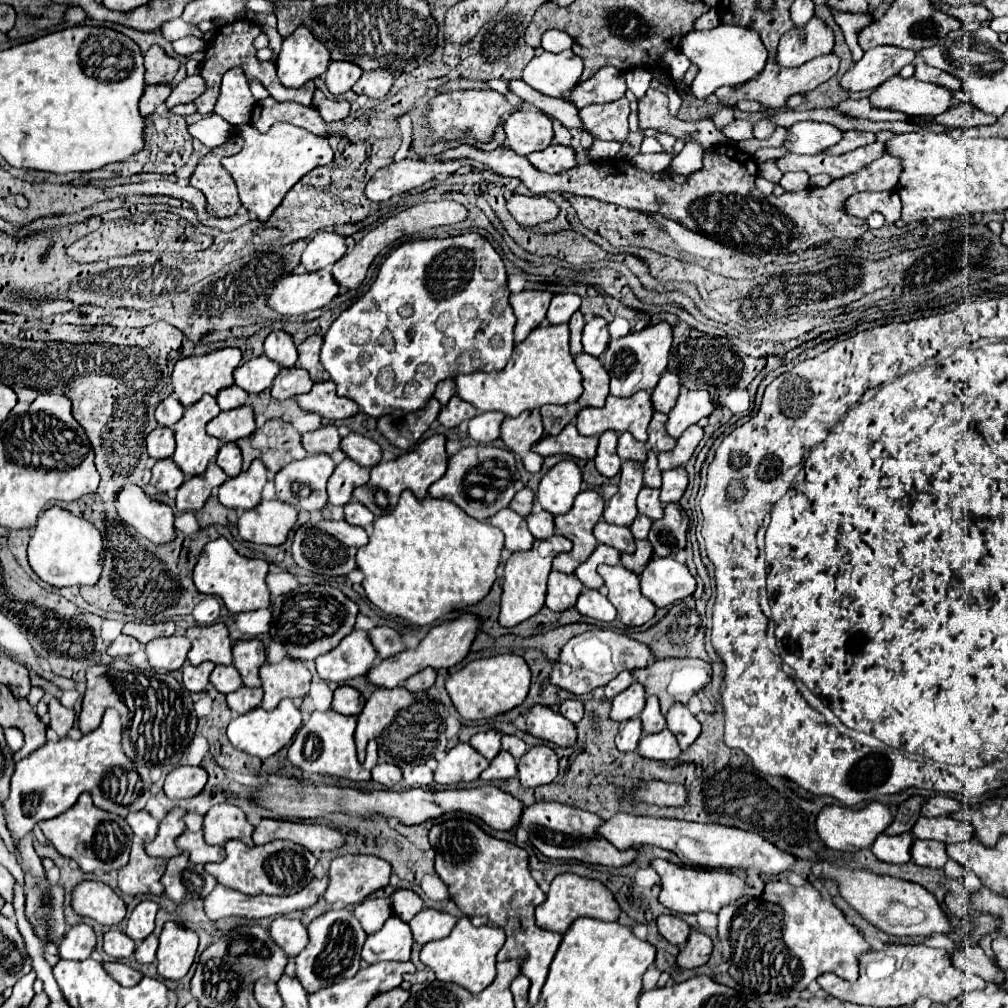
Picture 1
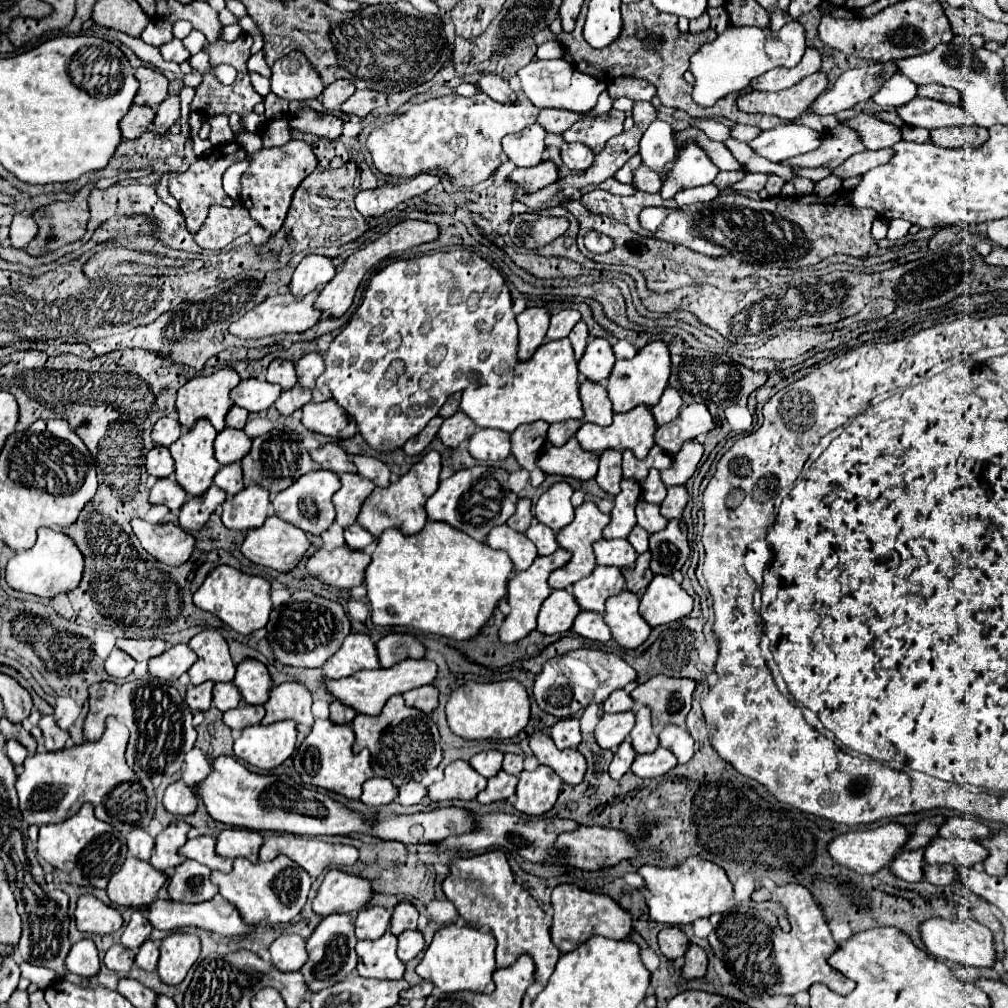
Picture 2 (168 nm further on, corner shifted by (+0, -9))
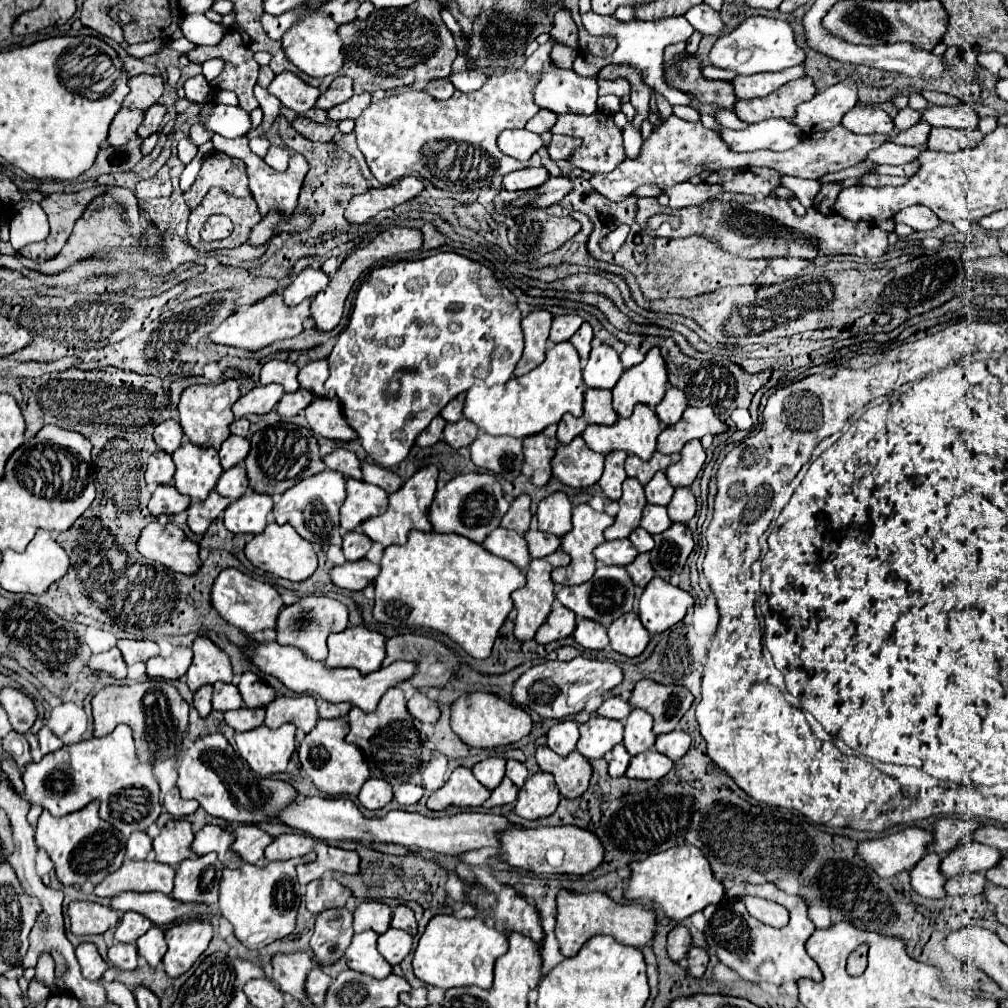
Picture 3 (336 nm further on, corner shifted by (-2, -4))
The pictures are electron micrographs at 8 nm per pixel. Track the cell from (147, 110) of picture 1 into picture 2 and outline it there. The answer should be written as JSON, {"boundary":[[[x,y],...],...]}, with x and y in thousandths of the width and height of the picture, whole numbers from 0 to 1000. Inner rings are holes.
{"boundary":[[[130,104],[128,112],[120,120],[120,136],[122,138],[136,138],[142,130],[148,128],[152,122],[154,110],[146,104]]]}

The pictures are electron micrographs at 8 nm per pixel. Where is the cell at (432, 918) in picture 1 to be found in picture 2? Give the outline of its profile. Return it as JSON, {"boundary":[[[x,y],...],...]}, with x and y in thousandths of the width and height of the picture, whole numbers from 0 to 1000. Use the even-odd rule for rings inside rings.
{"boundary":[[[402,924],[402,926],[398,926],[394,932],[396,932],[394,949],[396,949],[400,955],[404,955],[404,953],[408,953],[410,949],[414,949],[414,947],[418,945],[420,938],[422,938],[420,928],[418,928],[416,924]]]}

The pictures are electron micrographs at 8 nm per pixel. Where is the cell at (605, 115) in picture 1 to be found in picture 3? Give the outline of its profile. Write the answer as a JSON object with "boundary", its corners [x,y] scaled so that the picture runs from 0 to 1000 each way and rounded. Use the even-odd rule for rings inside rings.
{"boundary":[[[590,111],[586,115],[574,115],[574,113],[555,115],[553,123],[547,127],[547,131],[578,137],[576,149],[570,149],[568,155],[564,157],[564,163],[570,165],[570,167],[576,167],[576,169],[582,169],[582,171],[588,171],[588,173],[598,173],[598,171],[606,171],[608,167],[612,167],[620,159],[616,129],[610,125],[608,115],[602,115],[598,111]]]}

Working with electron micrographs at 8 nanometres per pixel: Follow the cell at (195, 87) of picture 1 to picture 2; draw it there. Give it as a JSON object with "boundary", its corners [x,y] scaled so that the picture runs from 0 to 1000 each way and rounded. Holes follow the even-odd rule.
{"boundary":[[[166,96],[158,106],[156,106],[156,112],[154,112],[154,118],[152,118],[152,132],[166,132],[168,126],[178,118],[178,96]]]}

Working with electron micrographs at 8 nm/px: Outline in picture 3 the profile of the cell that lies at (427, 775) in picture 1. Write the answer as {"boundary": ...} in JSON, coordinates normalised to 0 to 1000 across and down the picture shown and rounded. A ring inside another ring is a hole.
{"boundary":[[[410,776],[396,778],[396,780],[390,782],[390,786],[392,786],[392,794],[394,794],[396,798],[400,798],[400,800],[412,798],[412,796],[416,796],[418,790],[420,790],[420,782],[414,780],[414,778],[410,778]]]}

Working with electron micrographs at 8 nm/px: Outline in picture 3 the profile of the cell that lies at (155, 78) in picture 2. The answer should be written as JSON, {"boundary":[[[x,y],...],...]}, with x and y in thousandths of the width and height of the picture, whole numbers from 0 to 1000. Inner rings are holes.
{"boundary":[[[138,73],[128,79],[130,91],[124,95],[122,105],[126,107],[136,107],[136,109],[146,109],[162,93],[162,77],[160,75],[150,75],[150,73]]]}

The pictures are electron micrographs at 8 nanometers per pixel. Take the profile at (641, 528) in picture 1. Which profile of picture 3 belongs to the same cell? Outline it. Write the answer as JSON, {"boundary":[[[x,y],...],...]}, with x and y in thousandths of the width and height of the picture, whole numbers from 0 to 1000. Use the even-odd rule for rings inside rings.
{"boundary":[[[632,524],[630,528],[626,528],[624,536],[628,538],[628,542],[634,546],[634,548],[644,548],[648,544],[648,534],[644,528],[640,528],[638,524]]]}

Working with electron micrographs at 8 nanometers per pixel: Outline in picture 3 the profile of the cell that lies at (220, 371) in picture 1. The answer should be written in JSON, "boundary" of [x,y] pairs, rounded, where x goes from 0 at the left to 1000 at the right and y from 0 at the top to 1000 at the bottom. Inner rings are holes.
{"boundary":[[[227,375],[219,381],[191,381],[182,387],[178,399],[178,419],[184,433],[197,442],[213,442],[217,444],[219,438],[227,433],[227,421],[231,417],[229,403],[237,395],[237,381],[235,377]]]}

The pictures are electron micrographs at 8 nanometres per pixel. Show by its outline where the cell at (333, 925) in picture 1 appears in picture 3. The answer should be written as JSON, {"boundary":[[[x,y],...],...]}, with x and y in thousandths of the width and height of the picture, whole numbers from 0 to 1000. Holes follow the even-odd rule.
{"boundary":[[[328,901],[314,909],[309,929],[313,958],[328,958],[338,952],[350,933],[350,907],[344,901]]]}

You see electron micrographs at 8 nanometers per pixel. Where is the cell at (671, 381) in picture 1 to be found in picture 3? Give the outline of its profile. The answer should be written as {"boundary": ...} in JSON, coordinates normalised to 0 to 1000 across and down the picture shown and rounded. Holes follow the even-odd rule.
{"boundary":[[[664,385],[658,393],[658,397],[650,403],[650,409],[652,409],[656,421],[662,423],[662,421],[670,421],[676,415],[680,405],[682,405],[680,391],[674,385]]]}

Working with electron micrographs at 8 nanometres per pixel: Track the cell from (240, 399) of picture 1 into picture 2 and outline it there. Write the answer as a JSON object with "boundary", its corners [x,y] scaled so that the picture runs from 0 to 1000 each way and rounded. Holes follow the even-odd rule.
{"boundary":[[[231,404],[231,406],[225,410],[225,424],[241,426],[241,424],[243,424],[243,418],[245,418],[245,412],[247,412],[247,410],[243,410],[243,406]]]}

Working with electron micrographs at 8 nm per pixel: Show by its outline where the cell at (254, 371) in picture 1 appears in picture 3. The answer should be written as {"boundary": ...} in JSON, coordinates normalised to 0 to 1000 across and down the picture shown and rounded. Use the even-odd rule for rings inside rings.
{"boundary":[[[265,381],[265,383],[253,383],[245,391],[241,391],[233,401],[231,401],[231,411],[233,415],[237,413],[247,413],[247,411],[265,411],[281,393],[281,383],[279,381]]]}

